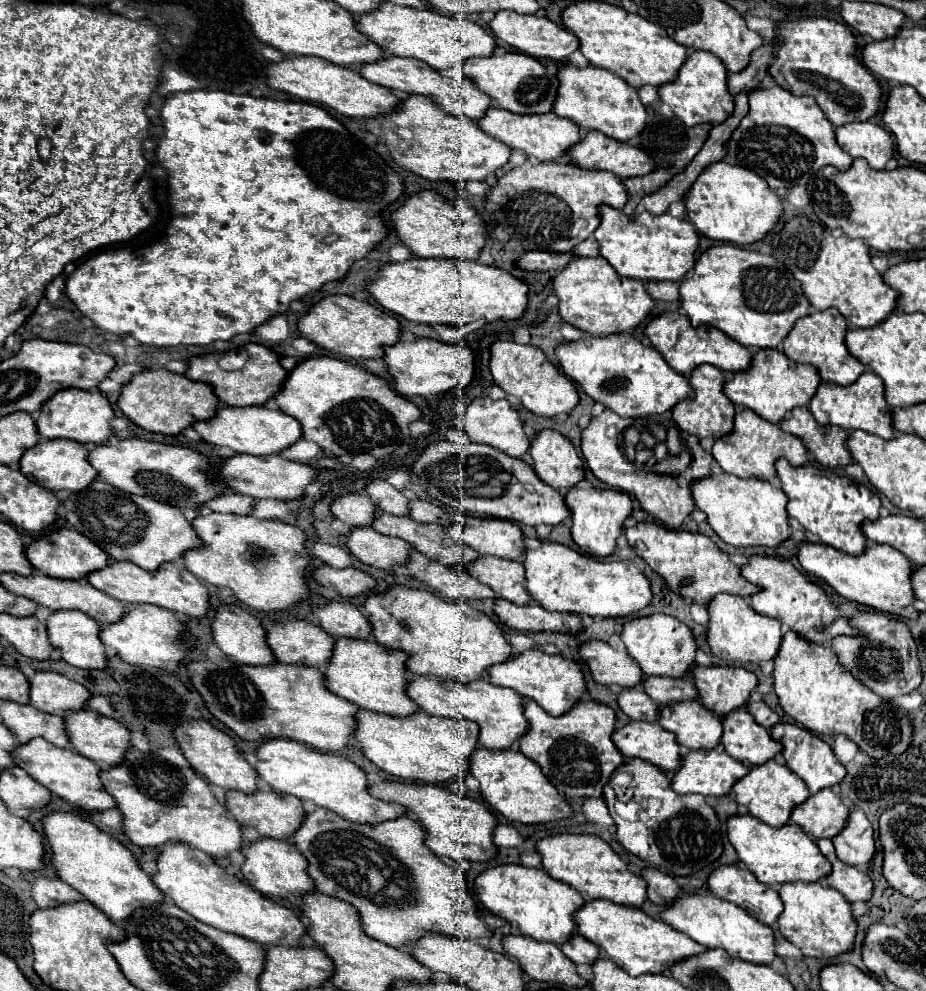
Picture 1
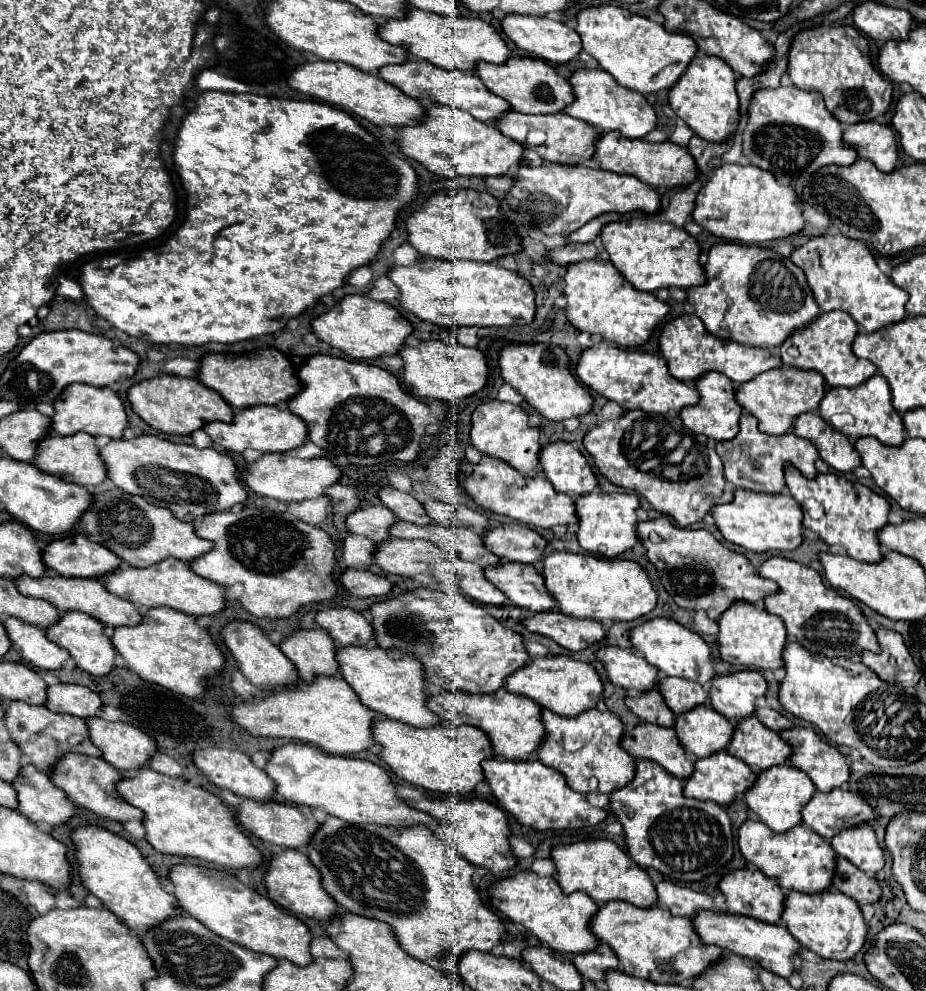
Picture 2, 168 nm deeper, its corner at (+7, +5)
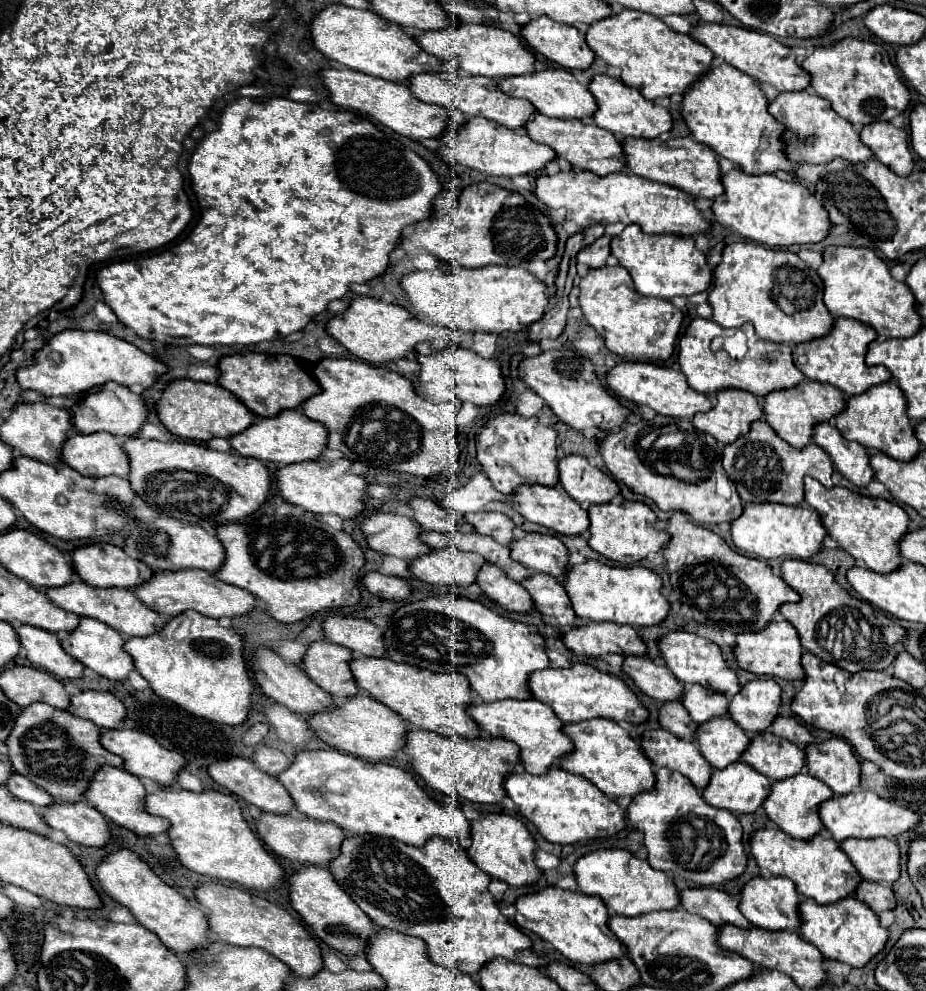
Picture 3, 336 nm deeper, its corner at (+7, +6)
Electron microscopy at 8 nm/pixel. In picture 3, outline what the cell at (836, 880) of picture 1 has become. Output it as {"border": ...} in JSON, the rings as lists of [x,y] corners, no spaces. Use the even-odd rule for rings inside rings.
{"border":[[[861,881],[861,885],[857,885],[853,897],[857,897],[863,903],[867,903],[875,913],[895,907],[893,889],[891,889],[891,885],[885,885],[885,883]]]}

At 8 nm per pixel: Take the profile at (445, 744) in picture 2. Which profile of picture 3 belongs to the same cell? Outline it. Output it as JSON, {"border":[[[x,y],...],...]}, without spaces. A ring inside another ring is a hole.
{"border":[[[411,729],[405,735],[403,753],[411,759],[417,777],[425,783],[425,787],[445,793],[453,799],[467,799],[473,803],[501,803],[503,779],[507,773],[515,771],[519,763],[519,749],[507,739],[479,735],[475,739],[465,737],[445,737],[431,731]]]}

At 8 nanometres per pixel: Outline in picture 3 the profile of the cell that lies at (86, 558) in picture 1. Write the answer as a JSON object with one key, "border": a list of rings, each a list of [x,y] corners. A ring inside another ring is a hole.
{"border":[[[109,543],[81,545],[71,551],[75,575],[93,587],[135,587],[151,577],[151,569],[133,557],[127,557],[121,547]]]}

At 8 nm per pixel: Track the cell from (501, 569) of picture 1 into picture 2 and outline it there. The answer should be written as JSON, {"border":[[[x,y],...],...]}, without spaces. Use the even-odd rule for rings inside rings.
{"border":[[[503,562],[501,566],[489,566],[485,568],[485,576],[501,590],[505,592],[509,598],[511,598],[511,604],[513,606],[519,606],[519,608],[527,608],[529,612],[551,612],[555,610],[555,600],[553,596],[547,592],[545,588],[545,580],[541,578],[541,570],[535,568],[533,564],[513,564],[513,562]]]}

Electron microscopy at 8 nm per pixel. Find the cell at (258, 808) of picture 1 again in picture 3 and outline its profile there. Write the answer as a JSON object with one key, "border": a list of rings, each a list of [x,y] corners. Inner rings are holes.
{"border":[[[261,813],[261,817],[255,821],[255,831],[273,853],[285,859],[295,859],[299,863],[311,863],[311,865],[323,865],[323,863],[329,863],[333,857],[337,857],[339,845],[345,837],[345,831],[333,823],[295,817],[291,813],[285,813],[285,815]]]}

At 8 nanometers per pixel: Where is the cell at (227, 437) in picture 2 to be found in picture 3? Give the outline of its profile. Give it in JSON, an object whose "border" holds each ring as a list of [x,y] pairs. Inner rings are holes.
{"border":[[[293,409],[293,411],[281,411],[275,417],[255,419],[245,431],[241,431],[239,435],[231,435],[229,443],[231,443],[231,449],[243,457],[289,465],[297,461],[317,459],[327,445],[327,431],[325,431],[325,425],[311,421],[299,409]]]}

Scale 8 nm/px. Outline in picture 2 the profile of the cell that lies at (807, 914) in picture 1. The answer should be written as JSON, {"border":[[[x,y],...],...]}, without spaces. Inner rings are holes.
{"border":[[[789,892],[781,920],[787,924],[787,930],[801,942],[803,948],[813,950],[821,958],[851,960],[867,942],[867,924],[863,920],[859,904],[841,892],[819,892],[811,896]]]}

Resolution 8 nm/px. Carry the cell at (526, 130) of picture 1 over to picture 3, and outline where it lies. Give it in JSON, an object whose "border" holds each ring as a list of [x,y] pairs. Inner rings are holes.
{"border":[[[537,113],[537,117],[533,117],[533,121],[529,121],[529,125],[525,125],[525,133],[533,141],[549,145],[557,157],[567,159],[573,167],[593,171],[601,177],[609,175],[609,173],[619,173],[625,169],[621,143],[617,141],[617,137],[613,133],[597,127],[595,123],[587,123],[581,119],[551,119],[551,117]]]}

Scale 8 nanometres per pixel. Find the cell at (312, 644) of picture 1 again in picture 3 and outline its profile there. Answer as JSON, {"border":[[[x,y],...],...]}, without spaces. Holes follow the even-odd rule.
{"border":[[[327,639],[309,643],[303,655],[303,671],[331,697],[347,699],[359,689],[349,671],[351,651]]]}

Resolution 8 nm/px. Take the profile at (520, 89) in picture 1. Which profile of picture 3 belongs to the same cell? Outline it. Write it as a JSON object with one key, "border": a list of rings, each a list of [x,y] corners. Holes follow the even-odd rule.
{"border":[[[541,69],[533,73],[525,73],[521,77],[501,77],[499,79],[501,91],[509,93],[509,97],[521,97],[531,101],[535,109],[549,117],[559,119],[585,119],[591,117],[591,113],[597,109],[593,95],[585,85],[581,85],[569,71],[565,69]]]}

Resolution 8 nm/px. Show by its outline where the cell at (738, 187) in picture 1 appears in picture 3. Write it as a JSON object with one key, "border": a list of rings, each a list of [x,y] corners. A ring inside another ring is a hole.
{"border":[[[735,167],[733,171],[721,177],[725,187],[723,195],[713,199],[715,221],[741,237],[767,245],[767,247],[789,247],[789,245],[809,245],[825,239],[829,231],[829,217],[821,201],[817,201],[805,185],[793,181],[781,181],[773,173],[747,175],[743,169]]]}

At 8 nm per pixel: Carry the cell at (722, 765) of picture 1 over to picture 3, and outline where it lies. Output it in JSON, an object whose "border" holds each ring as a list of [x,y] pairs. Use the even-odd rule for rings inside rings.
{"border":[[[735,761],[725,769],[711,769],[711,781],[701,791],[703,799],[719,809],[733,813],[753,813],[769,795],[771,779],[755,771],[743,761]]]}

